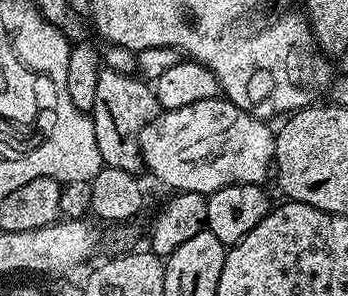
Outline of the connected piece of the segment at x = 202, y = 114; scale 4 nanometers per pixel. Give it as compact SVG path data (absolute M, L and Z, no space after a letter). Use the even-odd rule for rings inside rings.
M217 97L206 101L194 101L194 105L182 105L182 109L161 110L140 131L140 158L143 166L160 183L172 187L173 192L197 191L209 196L212 192L235 183L263 184L274 167L276 136L265 120L253 117L238 109L227 99Z

